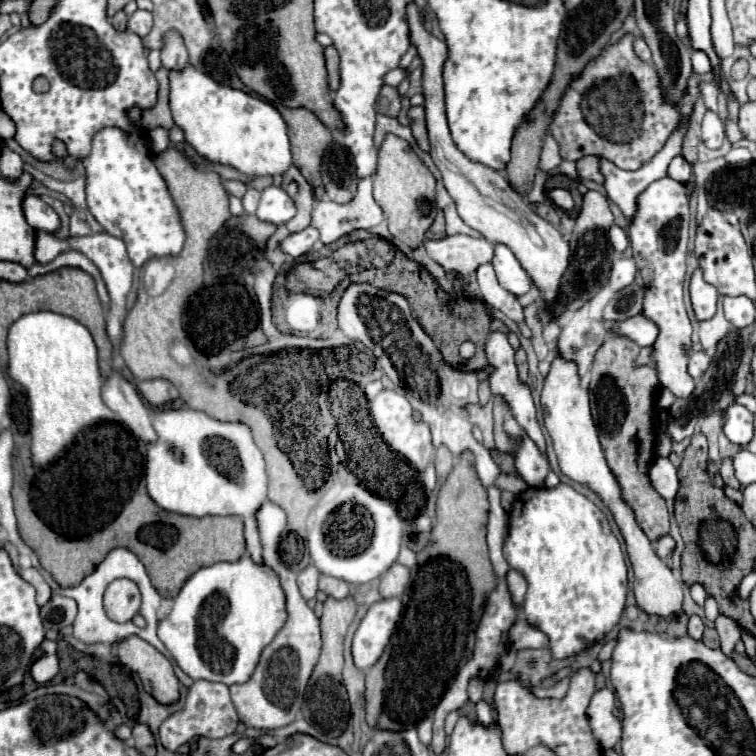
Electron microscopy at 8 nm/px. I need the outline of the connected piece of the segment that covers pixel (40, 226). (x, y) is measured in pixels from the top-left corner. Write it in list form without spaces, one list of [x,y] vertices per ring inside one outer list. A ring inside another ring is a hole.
[[[27,194],[27,198],[23,200],[23,212],[25,212],[25,220],[35,228],[35,230],[43,230],[43,232],[57,232],[61,226],[61,220],[57,216],[57,212],[47,206],[39,196],[35,194]]]

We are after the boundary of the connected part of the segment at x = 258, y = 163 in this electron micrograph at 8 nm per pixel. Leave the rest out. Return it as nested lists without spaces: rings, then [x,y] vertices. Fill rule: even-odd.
[[[193,66],[181,72],[169,72],[169,106],[175,124],[183,130],[187,144],[215,164],[231,166],[247,176],[277,176],[291,166],[287,126],[281,114],[267,102],[241,90],[217,84]]]

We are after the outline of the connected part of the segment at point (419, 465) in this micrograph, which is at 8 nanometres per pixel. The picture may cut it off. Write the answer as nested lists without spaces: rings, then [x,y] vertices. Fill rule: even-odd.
[[[383,390],[373,402],[369,402],[369,414],[371,414],[377,430],[381,432],[383,440],[391,446],[391,450],[403,454],[419,472],[423,472],[435,456],[435,448],[431,444],[431,434],[423,422],[417,422],[413,418],[413,410],[409,404],[401,406],[401,398],[403,396],[395,394],[391,390]]]

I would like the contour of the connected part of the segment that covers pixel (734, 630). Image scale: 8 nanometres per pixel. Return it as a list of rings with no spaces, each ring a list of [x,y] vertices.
[[[719,616],[715,620],[715,630],[721,636],[721,652],[731,658],[733,650],[735,650],[735,644],[741,640],[741,628],[731,618]]]

